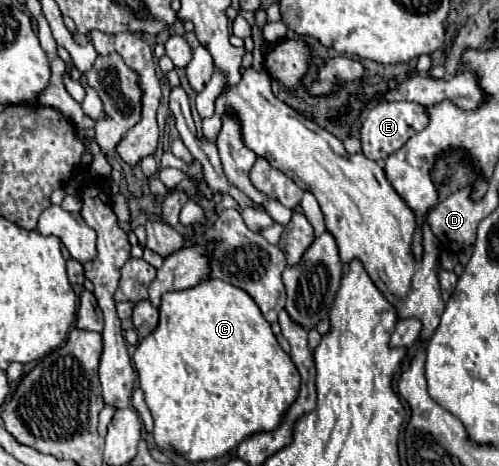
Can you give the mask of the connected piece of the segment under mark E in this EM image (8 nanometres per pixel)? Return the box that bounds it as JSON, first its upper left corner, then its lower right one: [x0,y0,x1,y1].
[361,102,429,162]

